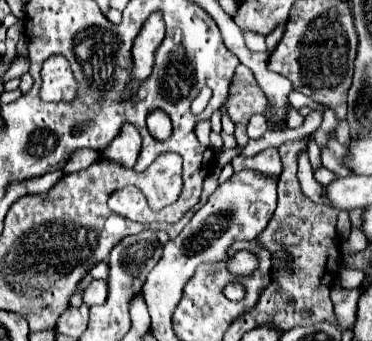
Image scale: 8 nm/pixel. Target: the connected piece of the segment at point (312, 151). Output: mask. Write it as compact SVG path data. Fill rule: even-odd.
M308 135L308 155L310 155L310 163L312 163L314 169L322 165L322 163L320 163L320 147L316 145L314 135Z

